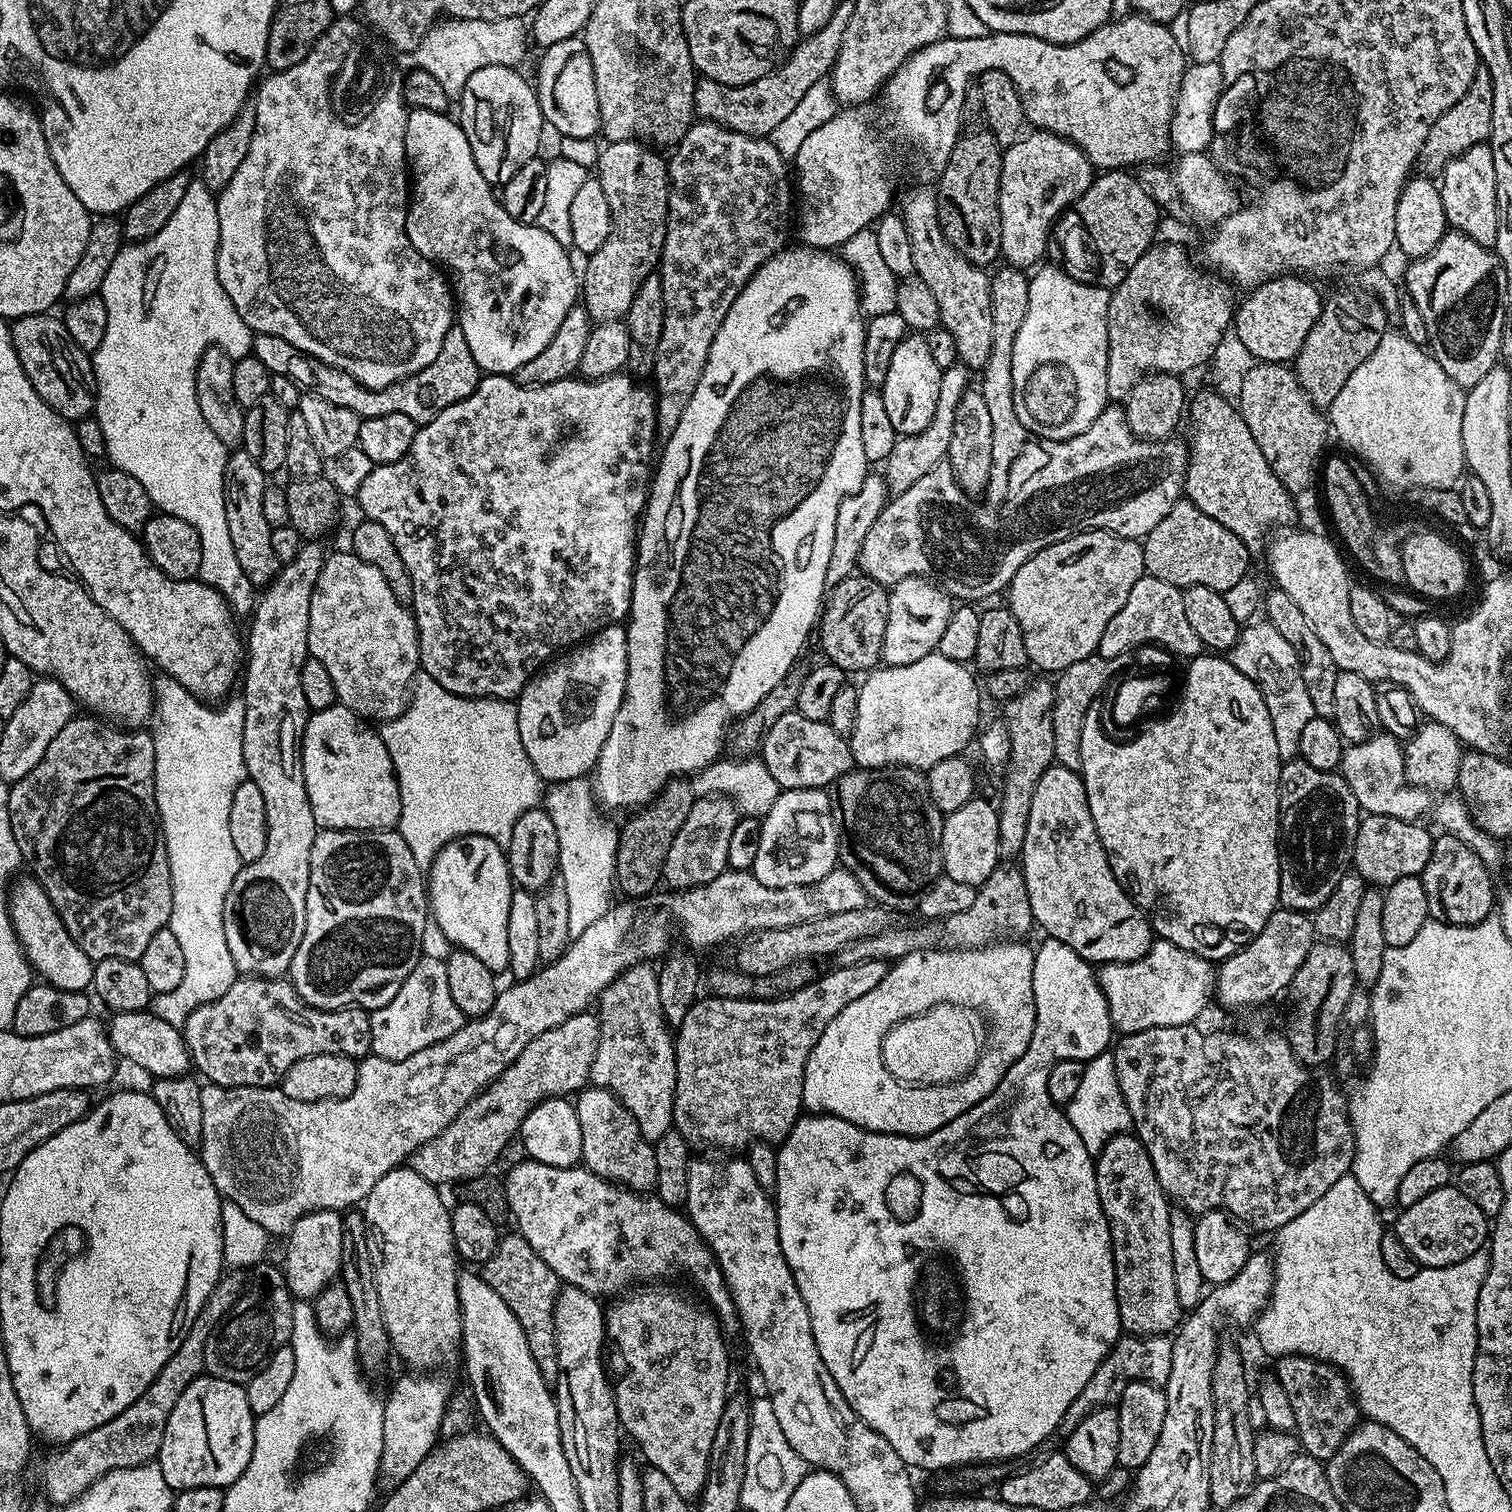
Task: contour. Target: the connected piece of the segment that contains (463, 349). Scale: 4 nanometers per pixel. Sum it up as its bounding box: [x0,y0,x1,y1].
[395,326,482,425]

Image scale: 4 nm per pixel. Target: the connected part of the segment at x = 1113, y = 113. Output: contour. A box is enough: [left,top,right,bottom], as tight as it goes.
[984,14,1186,170]

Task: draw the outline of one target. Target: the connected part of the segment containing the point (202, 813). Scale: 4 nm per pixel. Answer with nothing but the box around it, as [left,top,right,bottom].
[154,682,246,1029]

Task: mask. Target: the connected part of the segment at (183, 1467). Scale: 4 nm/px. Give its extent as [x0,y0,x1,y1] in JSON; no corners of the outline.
[158,1374,257,1490]

